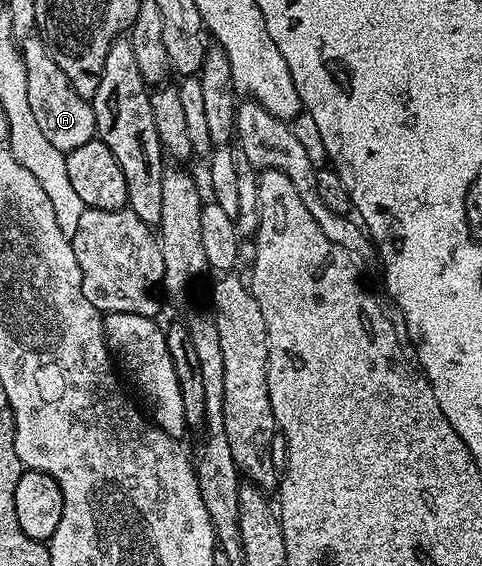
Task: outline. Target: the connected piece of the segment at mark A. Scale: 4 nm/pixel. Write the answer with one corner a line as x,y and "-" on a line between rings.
36,35
24,38
19,48
27,71
27,100
31,102
31,115
35,115
35,123
39,123
51,147
59,147
61,153
67,154
75,151
75,147
83,147
83,143
94,140
97,128
92,104
79,96
75,87
71,87
67,75
59,71
59,63
51,59
41,38

